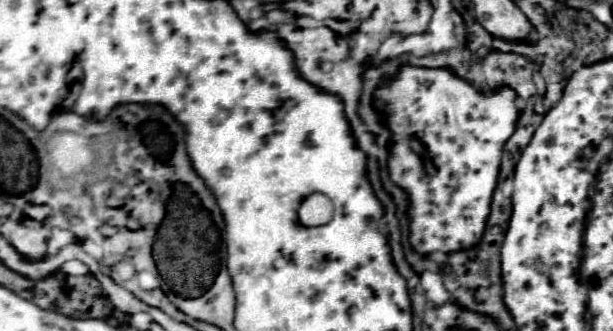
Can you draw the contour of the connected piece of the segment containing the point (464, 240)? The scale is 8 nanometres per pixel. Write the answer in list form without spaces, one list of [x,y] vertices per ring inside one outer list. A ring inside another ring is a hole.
[[[402,64],[394,78],[384,80],[376,90],[376,96],[386,100],[394,110],[394,120],[390,120],[390,146],[388,146],[388,170],[390,180],[398,184],[408,194],[408,220],[410,220],[410,246],[428,256],[436,250],[446,254],[472,250],[480,244],[490,216],[490,202],[498,182],[500,156],[496,152],[496,142],[506,142],[516,130],[520,108],[516,106],[518,94],[510,86],[498,86],[492,92],[480,92],[460,76],[454,76],[448,68],[420,68],[412,64]],[[424,161],[434,162],[438,174],[428,174]]]

